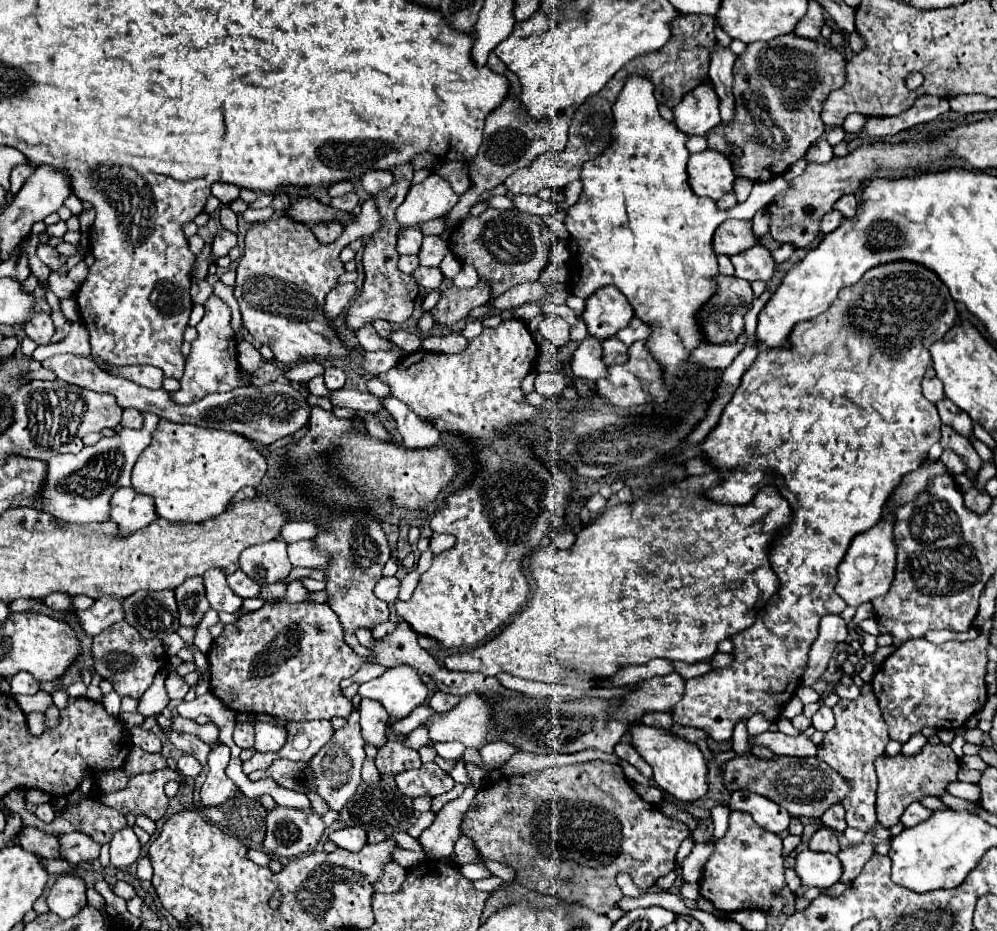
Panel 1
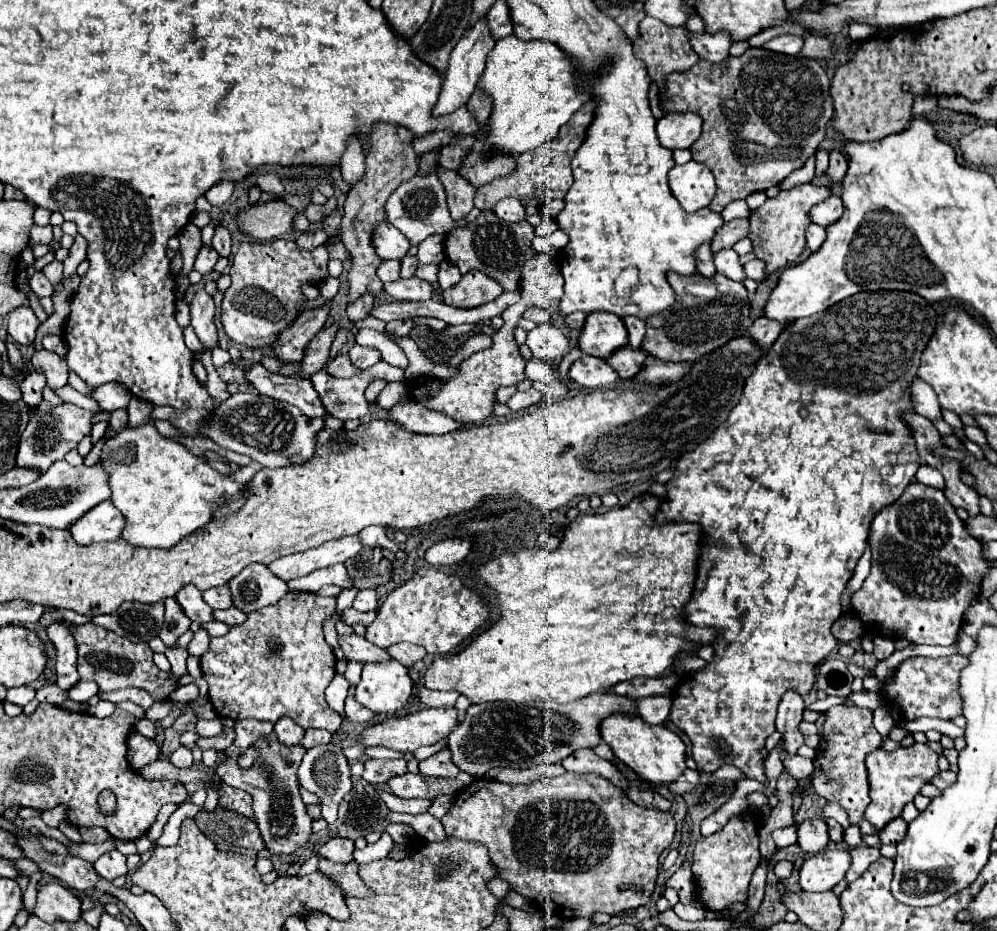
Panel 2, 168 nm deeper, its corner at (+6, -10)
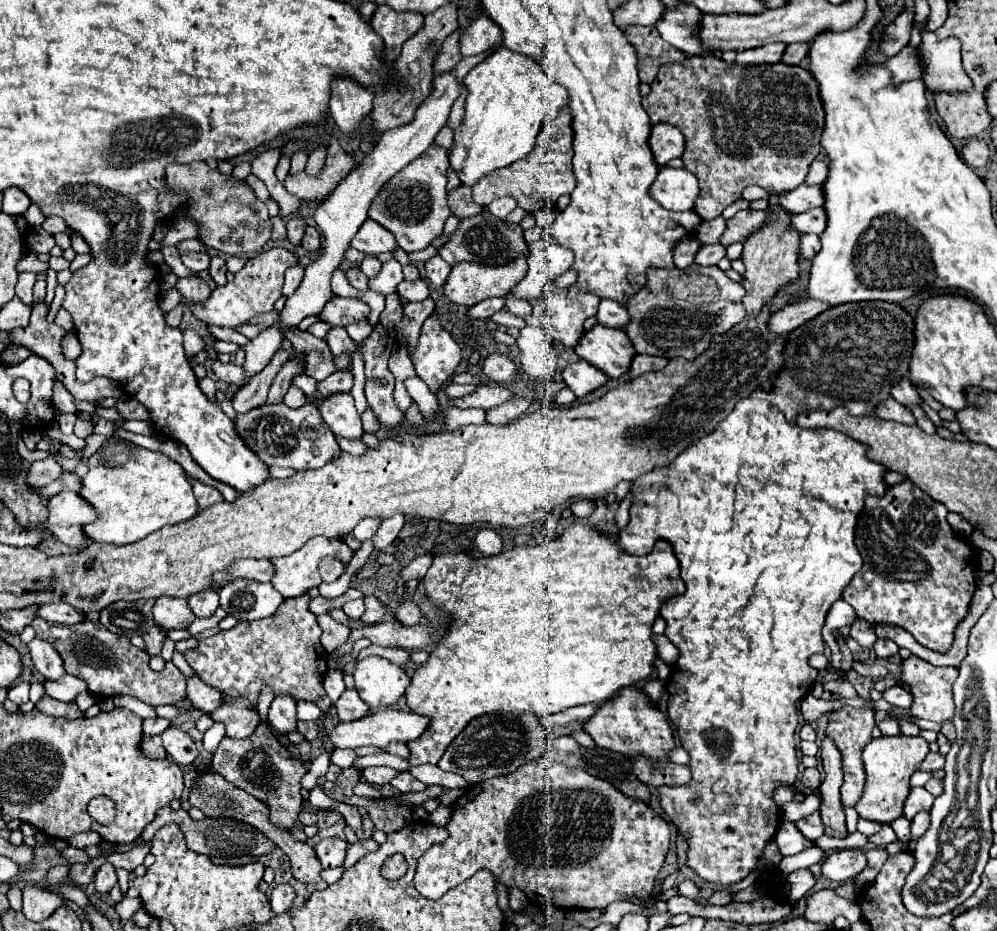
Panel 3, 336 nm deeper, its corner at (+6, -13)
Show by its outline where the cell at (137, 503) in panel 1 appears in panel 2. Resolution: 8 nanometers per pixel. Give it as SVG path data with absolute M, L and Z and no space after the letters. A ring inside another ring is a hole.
M104 500L96 508L90 508L84 516L80 516L74 524L68 526L68 532L76 540L76 544L98 544L120 538L120 528L124 526L124 518L116 508L112 508L110 500Z

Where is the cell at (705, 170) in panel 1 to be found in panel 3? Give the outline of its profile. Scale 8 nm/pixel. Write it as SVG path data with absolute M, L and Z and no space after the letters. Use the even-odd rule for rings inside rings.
M662 167L652 183L650 195L670 211L688 211L694 207L700 191L698 179L688 169Z

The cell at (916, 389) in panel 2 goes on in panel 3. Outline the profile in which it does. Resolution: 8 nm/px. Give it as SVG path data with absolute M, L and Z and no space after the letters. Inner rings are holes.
M902 379L902 381L892 389L892 397L894 397L898 403L906 405L906 407L910 407L910 405L920 407L920 405L924 403L924 399L920 397L916 385L914 385L910 379Z

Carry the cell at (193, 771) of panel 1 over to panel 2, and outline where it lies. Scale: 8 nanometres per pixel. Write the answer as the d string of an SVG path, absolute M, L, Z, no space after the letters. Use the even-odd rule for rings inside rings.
M184 746L176 748L172 754L170 754L170 762L178 768L190 768L194 764L194 758L192 758L192 752Z

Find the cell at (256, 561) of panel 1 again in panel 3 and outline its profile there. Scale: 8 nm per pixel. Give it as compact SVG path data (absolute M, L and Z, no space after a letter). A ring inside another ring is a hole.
M236 579L220 589L220 607L238 621L270 617L282 601L284 597L270 583L252 579Z

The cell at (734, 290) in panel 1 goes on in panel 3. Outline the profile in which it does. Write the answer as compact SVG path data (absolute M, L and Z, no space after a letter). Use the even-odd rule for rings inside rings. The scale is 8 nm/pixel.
M690 265L686 269L648 269L648 287L628 299L632 321L626 333L636 353L666 357L666 359L696 359L712 343L714 335L730 331L746 317L742 283L732 281L720 267Z

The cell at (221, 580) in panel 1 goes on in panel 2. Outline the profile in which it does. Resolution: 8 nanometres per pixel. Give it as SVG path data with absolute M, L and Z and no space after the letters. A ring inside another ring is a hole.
M184 586L176 592L174 600L180 604L182 612L192 620L192 622L200 622L206 624L212 620L212 608L208 608L208 604L204 604L202 600L202 592L198 588Z

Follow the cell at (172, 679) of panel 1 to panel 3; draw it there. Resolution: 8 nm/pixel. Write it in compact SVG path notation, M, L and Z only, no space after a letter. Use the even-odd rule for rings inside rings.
M190 677L188 679L188 699L192 701L194 709L200 709L204 713L212 713L216 707L220 707L222 695L218 693L218 689L204 685L204 681L200 677Z

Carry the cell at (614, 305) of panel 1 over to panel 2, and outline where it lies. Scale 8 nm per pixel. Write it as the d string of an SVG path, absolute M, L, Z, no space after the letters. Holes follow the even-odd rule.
M592 312L580 334L580 350L590 356L608 360L618 348L628 344L624 322L616 314Z

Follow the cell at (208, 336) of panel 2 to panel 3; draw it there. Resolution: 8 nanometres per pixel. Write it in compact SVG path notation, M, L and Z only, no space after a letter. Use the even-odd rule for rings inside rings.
M180 279L176 283L178 291L192 303L192 305L198 305L198 303L204 303L208 301L208 295L210 295L210 287L202 281L202 279Z

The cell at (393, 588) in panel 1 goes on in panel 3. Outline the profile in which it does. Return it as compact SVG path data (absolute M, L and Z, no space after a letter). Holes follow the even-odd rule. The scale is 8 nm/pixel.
M354 599L354 601L348 601L348 603L344 603L344 613L348 615L348 617L352 617L352 619L360 619L362 617L362 613L364 613L364 599Z

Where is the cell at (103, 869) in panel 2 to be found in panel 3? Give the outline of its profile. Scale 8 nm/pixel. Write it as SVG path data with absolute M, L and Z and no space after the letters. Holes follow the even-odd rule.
M104 863L94 875L94 885L100 893L108 893L116 883L118 877L116 877L116 867L112 863Z

